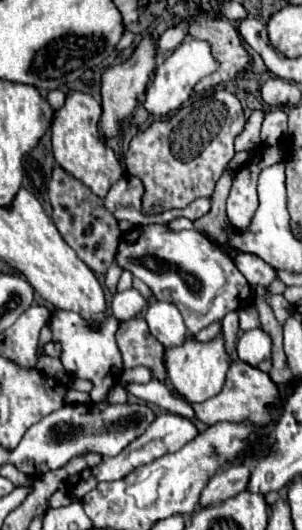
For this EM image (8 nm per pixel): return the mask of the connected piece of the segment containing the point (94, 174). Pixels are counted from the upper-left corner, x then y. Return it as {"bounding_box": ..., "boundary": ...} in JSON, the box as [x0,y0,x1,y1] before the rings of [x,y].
{"bounding_box":[52,92,124,198],"boundary":[[[68,92],[66,102],[60,110],[54,112],[52,120],[52,152],[56,164],[60,164],[68,174],[80,178],[98,198],[104,198],[114,182],[124,176],[124,168],[116,160],[112,148],[108,148],[98,136],[100,104],[92,94],[86,92]]]}

